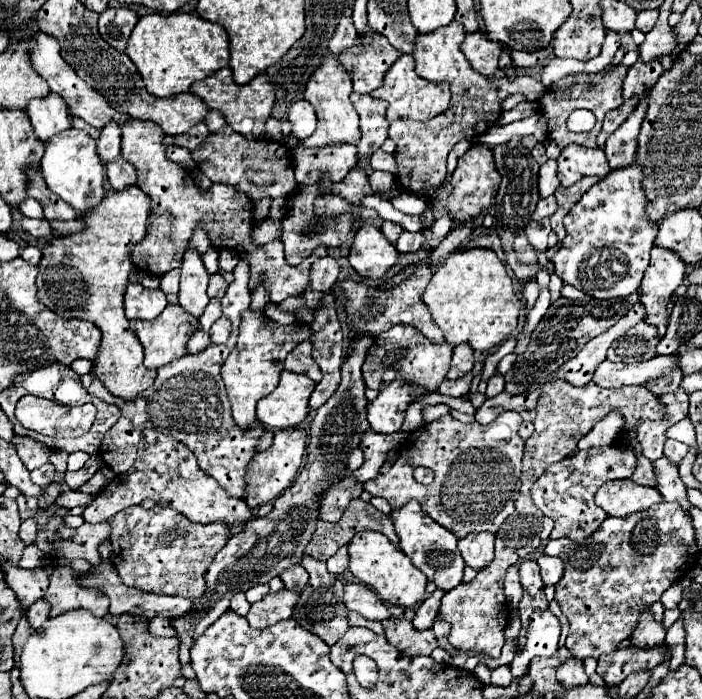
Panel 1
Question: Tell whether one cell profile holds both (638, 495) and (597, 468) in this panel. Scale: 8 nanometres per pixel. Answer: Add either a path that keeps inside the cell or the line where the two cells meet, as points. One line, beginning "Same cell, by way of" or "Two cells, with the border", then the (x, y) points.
Two cells, with the border (608, 516), (605, 510), (595, 503), (594, 498), (597, 491), (601, 488), (601, 485), (610, 480), (631, 478)

